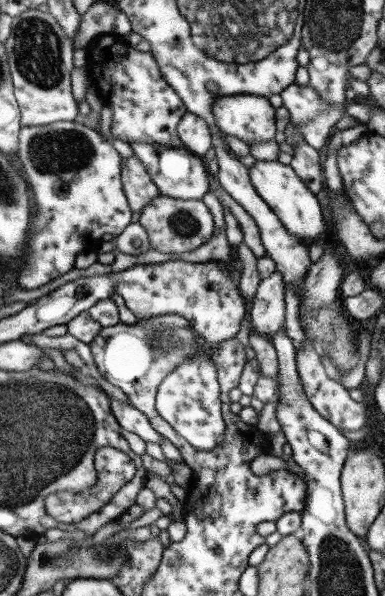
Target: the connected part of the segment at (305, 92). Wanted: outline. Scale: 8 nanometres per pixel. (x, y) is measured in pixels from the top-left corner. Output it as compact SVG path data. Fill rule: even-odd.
M293 83L278 94L282 106L289 112L290 122L298 127L307 145L322 152L328 143L329 131L345 113L348 102L325 106L321 95L317 95L309 84Z

